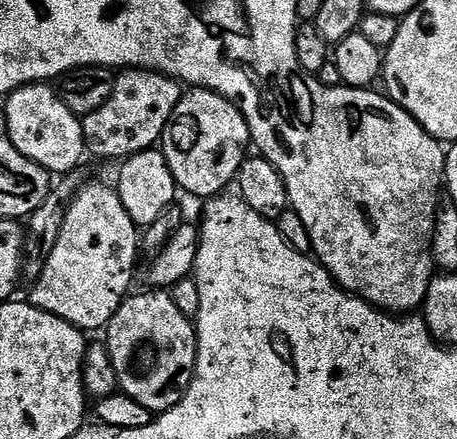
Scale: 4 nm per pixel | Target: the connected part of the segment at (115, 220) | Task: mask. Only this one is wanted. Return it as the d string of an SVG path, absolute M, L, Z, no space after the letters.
M87 185L78 193L79 190L67 205L61 235L57 235L57 243L53 243L53 255L49 255L45 267L34 278L32 285L35 286L31 289L29 301L41 311L57 315L78 329L102 330L132 292L131 276L135 273L135 260L141 254L141 233L135 221L129 219L129 211L125 211L118 192L112 186L110 189L107 185Z

